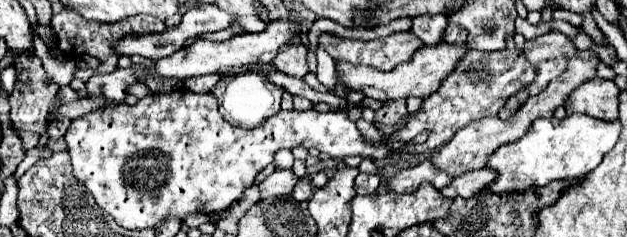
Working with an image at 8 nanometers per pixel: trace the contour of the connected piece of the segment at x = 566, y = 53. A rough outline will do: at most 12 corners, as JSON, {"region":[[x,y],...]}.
{"region":[[560,31],[526,41],[524,55],[538,67],[528,89],[500,109],[512,117],[528,97],[564,73],[576,47]]}

